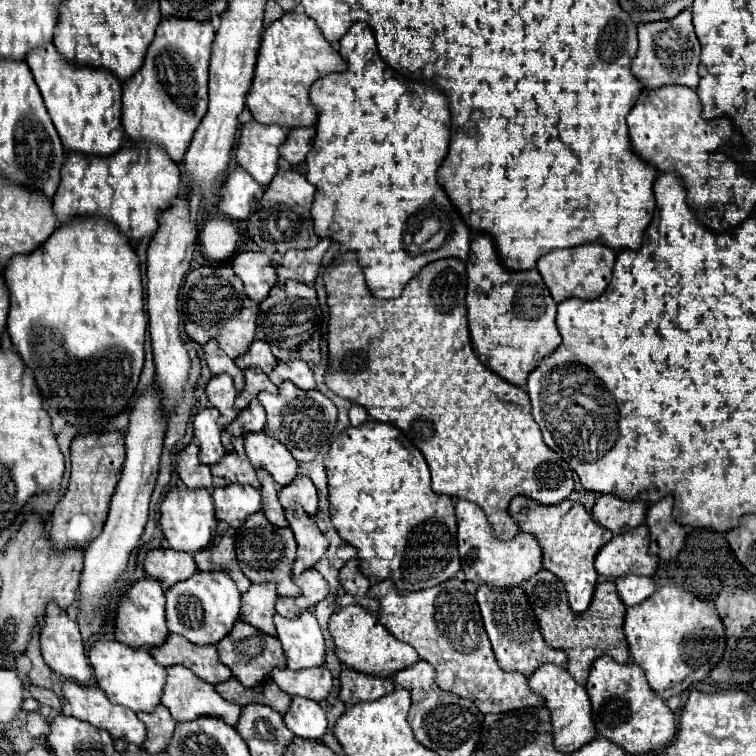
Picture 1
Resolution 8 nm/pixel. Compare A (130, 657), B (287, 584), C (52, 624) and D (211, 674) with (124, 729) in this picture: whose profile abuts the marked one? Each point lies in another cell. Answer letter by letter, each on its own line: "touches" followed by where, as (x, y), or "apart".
A: touches (114, 702)
B: apart
C: touches (78, 682)
D: apart

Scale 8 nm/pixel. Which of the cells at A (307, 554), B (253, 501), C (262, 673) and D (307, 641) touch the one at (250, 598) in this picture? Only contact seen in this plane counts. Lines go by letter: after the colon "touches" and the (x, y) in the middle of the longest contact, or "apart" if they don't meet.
A: apart
B: apart
C: touches (257, 628)
D: touches (274, 625)

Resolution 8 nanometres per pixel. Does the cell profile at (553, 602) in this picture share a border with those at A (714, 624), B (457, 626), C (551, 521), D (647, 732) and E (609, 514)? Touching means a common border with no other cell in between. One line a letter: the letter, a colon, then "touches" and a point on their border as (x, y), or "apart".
A: touches (624, 634)
B: apart
C: touches (566, 592)
D: touches (600, 656)
E: apart

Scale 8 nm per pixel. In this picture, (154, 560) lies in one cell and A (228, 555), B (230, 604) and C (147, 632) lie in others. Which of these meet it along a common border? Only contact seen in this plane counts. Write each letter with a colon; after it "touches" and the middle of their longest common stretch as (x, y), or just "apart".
A: touches (195, 562)
B: touches (181, 580)
C: touches (157, 581)

